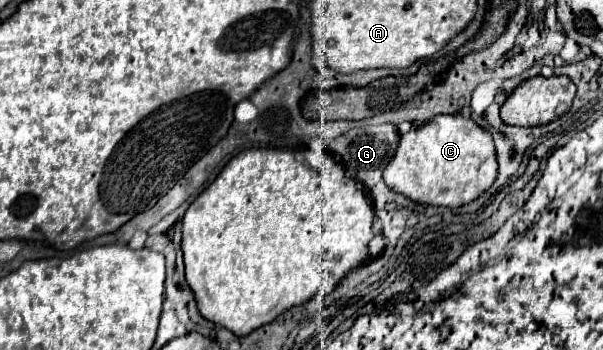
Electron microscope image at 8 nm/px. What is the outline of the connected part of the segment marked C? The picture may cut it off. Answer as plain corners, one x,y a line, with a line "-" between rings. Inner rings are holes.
440,114
400,138
384,182
418,204
456,208
480,198
496,180
496,152
490,132
460,114

